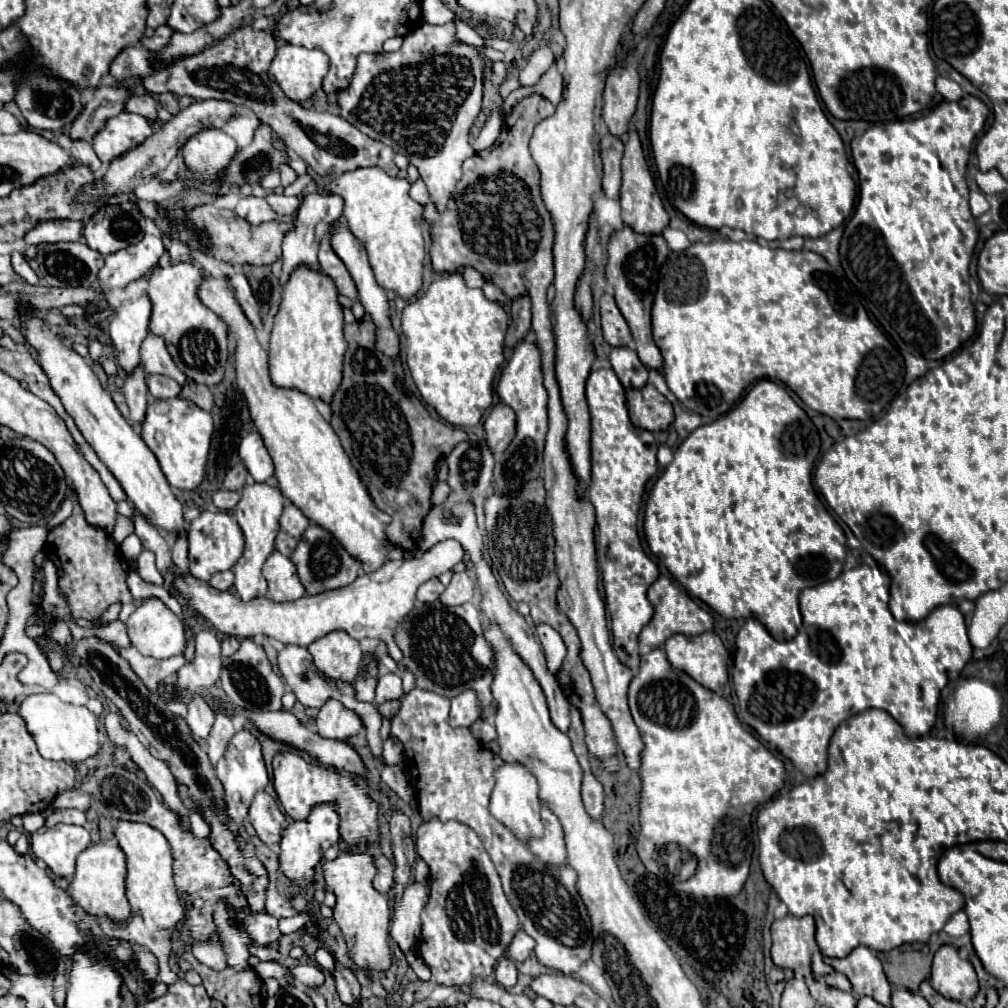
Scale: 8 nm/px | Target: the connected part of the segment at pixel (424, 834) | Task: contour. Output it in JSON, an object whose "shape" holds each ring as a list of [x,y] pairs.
{"shape":[[[431,818],[417,830],[419,834],[419,856],[429,866],[429,902],[423,910],[423,930],[417,944],[417,954],[431,970],[433,978],[443,986],[467,986],[475,978],[489,978],[499,958],[505,956],[515,930],[519,930],[519,918],[507,902],[499,874],[483,848],[481,838],[461,822],[441,822]]]}

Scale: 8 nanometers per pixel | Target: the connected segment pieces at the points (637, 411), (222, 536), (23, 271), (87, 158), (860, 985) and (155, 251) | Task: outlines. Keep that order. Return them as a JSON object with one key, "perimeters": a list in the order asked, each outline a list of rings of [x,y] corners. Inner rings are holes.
{"perimeters":[[[[653,386],[653,396],[645,396],[643,390],[627,390],[627,408],[631,422],[643,430],[659,432],[673,424],[673,406]]],[[[201,512],[199,518],[195,518],[187,532],[189,538],[189,570],[195,578],[209,580],[215,572],[231,570],[233,564],[243,554],[243,532],[239,530],[239,524],[233,516],[227,512]]],[[[13,252],[11,254],[11,264],[13,264],[13,270],[29,284],[39,284],[39,278],[37,274],[33,272],[33,268],[29,266],[29,262],[25,260],[25,256],[21,252]]],[[[59,134],[57,142],[67,152],[71,152],[73,158],[79,158],[79,162],[83,162],[85,166],[89,166],[93,172],[97,172],[101,168],[101,162],[99,162],[99,158],[93,152],[93,148],[91,148],[89,142],[85,142],[85,140],[71,140],[67,134]]],[[[857,946],[849,956],[825,958],[825,962],[849,978],[857,996],[871,996],[879,1004],[889,1006],[891,986],[873,950],[869,950],[867,946]]],[[[145,234],[137,244],[131,244],[105,258],[105,266],[99,272],[97,288],[107,294],[111,292],[111,288],[127,286],[129,282],[147,274],[157,264],[163,252],[165,248],[161,236]]]]}

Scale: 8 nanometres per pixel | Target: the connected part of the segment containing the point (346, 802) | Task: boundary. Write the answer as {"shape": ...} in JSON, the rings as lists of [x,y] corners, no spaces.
{"shape":[[[289,750],[273,758],[273,784],[283,810],[293,820],[307,818],[311,806],[319,802],[333,802],[341,814],[341,836],[345,844],[349,846],[357,846],[361,842],[373,844],[375,838],[379,836],[377,804],[369,798],[369,788],[363,782],[357,784],[349,774],[335,772],[333,768],[321,766],[305,754]]]}

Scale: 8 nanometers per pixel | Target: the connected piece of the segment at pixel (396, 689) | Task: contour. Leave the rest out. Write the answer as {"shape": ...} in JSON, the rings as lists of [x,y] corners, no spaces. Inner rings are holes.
{"shape":[[[387,672],[383,676],[379,676],[377,682],[377,690],[375,690],[375,702],[383,704],[387,700],[397,700],[403,696],[403,688],[401,688],[401,678],[397,678],[395,674]]]}

